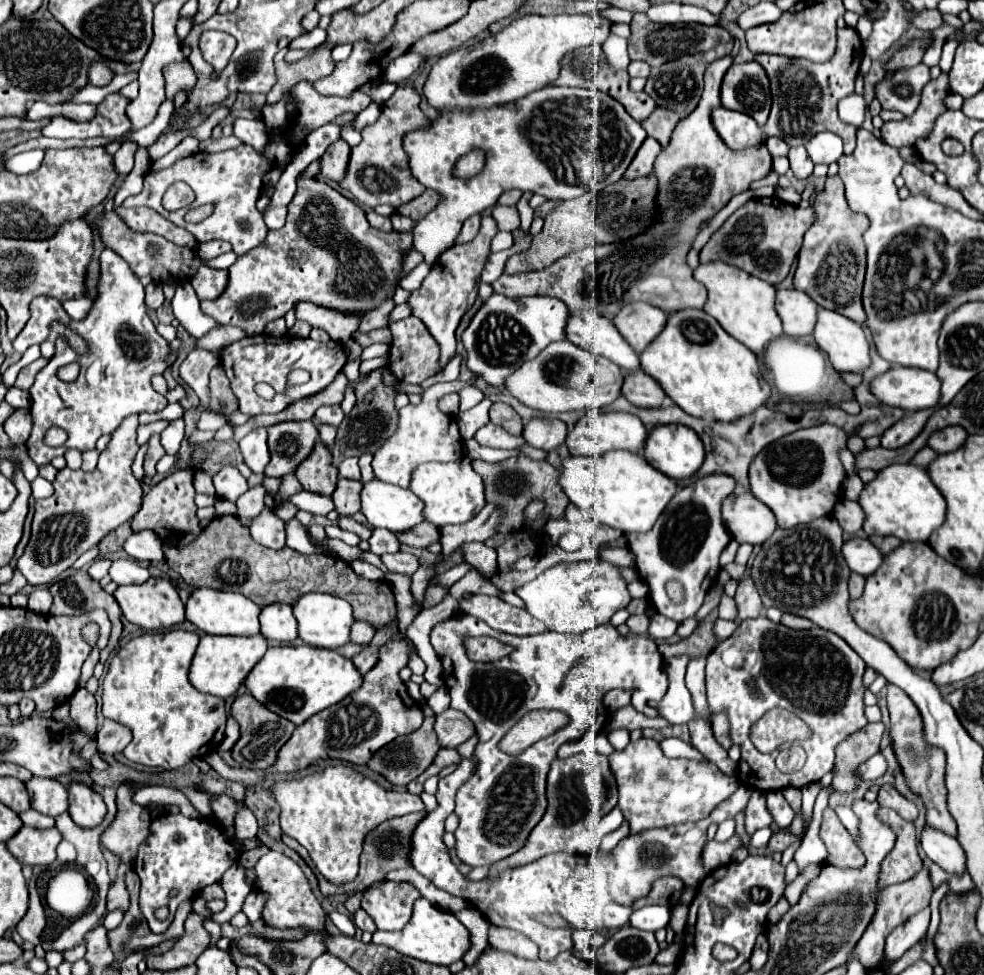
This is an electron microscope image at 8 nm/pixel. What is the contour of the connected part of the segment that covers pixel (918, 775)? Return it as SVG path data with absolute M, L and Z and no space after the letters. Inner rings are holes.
M887 686L887 704L891 714L891 738L893 738L893 750L897 754L897 760L903 768L903 774L907 778L907 784L913 792L921 794L927 806L927 824L945 832L947 836L957 836L955 820L951 818L947 804L945 804L945 784L943 784L943 772L945 772L945 754L937 748L929 748L923 742L923 724L917 706L913 700L899 690L897 686Z

